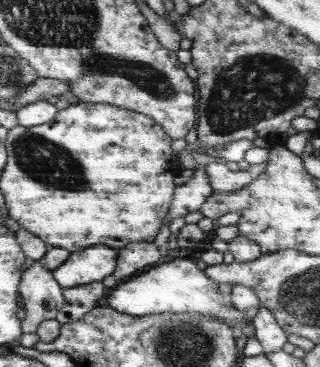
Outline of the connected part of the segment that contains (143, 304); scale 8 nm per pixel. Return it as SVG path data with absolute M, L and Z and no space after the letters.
M169 258L164 260L160 265L150 269L150 271L138 276L136 278L128 279L123 284L114 287L105 305L113 307L120 313L128 313L132 316L153 316L156 314L163 314L166 312L172 313L205 313L211 316L216 316L225 319L234 329L238 335L246 335L248 338L253 335L256 336L257 329L253 324L253 320L245 316L240 309L235 309L233 300L224 298L220 292L220 285L210 277L207 270L202 270L198 267L198 263L193 259Z

